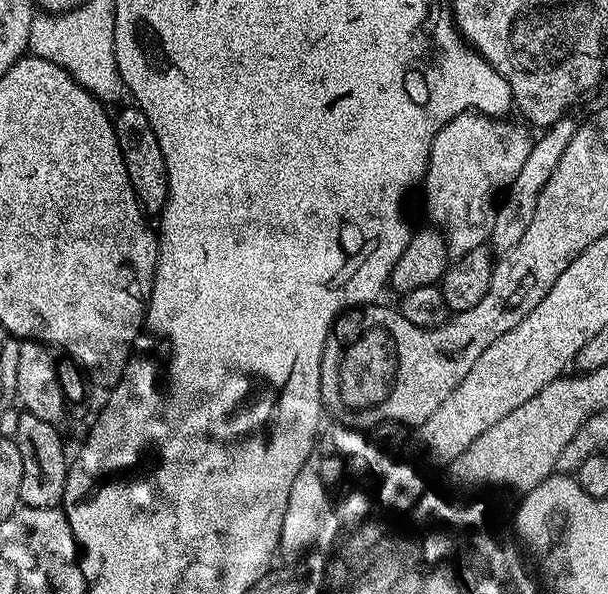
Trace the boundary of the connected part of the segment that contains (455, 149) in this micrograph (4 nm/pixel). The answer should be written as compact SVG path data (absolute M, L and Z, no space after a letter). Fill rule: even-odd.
M471 111L456 115L456 119L452 119L436 135L424 178L426 213L435 221L431 222L440 230L446 242L447 254L451 258L463 257L472 251L472 247L480 247L489 242L492 223L498 210L496 198L507 189L512 179L516 179L516 175L520 175L520 167L524 167L524 159L528 159L532 144L532 137L521 129L521 124L518 125L513 125L510 119L483 117Z

